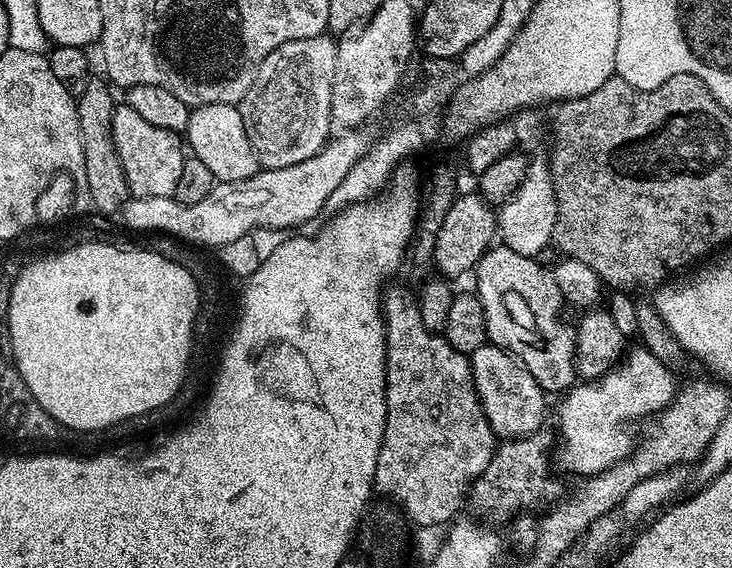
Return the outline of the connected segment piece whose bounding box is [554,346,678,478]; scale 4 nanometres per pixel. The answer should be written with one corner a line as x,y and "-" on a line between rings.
636,346
636,349
629,351
621,359
612,371
601,376
599,380
590,380
577,383
575,386
563,393
560,405
556,408
556,424
560,427
558,432
558,447
554,452
554,460
561,464
568,472
573,472
579,478
597,476
605,472
618,462
622,462
632,453
634,447
634,436
624,432
624,427
631,420
643,421
651,418
663,408
669,407
675,401
678,385
674,377
673,369
667,368
654,354
650,353
643,346

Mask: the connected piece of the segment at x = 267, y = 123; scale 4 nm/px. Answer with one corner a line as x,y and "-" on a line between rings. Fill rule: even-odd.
325,34
282,42
278,50
264,59
254,86
240,99
242,126
246,126
246,138
250,138
250,146
254,146
261,169
306,162
306,158
318,154
328,143
328,131
334,128
332,91
338,58
337,41
331,38

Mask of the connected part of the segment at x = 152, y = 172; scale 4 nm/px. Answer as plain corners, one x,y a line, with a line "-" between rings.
127,102
121,103
114,110
112,133
118,158
122,158
122,170
126,174
129,193
133,197
172,196
178,186
178,178
182,175
182,166
186,159
186,148
181,137
170,130
162,130
162,126
153,126
144,121
135,110
130,110

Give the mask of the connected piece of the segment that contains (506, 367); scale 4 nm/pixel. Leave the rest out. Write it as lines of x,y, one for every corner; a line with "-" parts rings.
485,342
470,354
470,359
480,405
499,439
520,439
543,427
546,393
511,352
497,344

